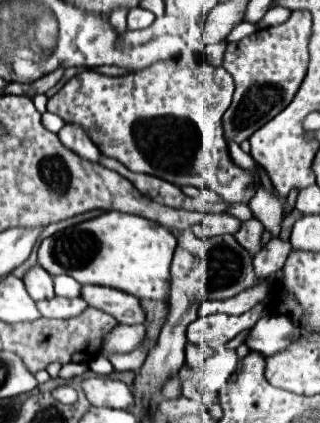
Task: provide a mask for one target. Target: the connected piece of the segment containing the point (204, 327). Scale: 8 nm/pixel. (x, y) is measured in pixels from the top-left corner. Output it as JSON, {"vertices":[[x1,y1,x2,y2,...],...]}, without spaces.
{"vertices":[[259,303,255,305,251,311,233,317,233,315,209,315,209,317,199,317,197,321,193,321,187,327,187,341,199,347,209,347,209,349,217,349,221,345,225,345,227,341,231,341,235,335,239,335,241,331,251,329,257,319,261,315,265,315,267,303]]}

